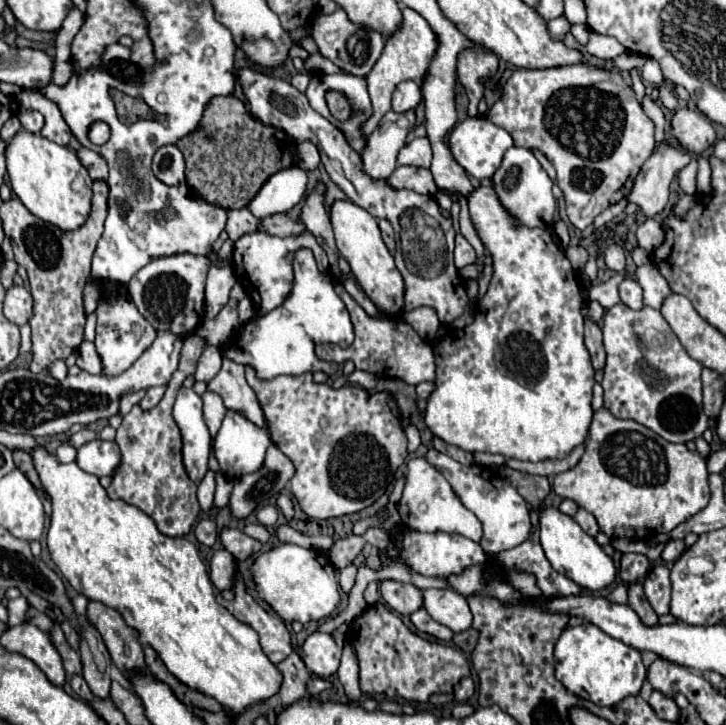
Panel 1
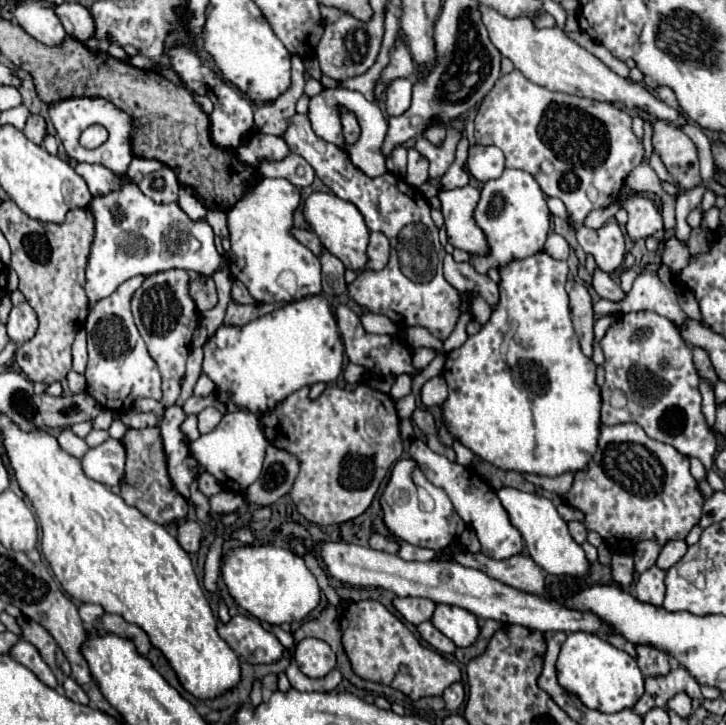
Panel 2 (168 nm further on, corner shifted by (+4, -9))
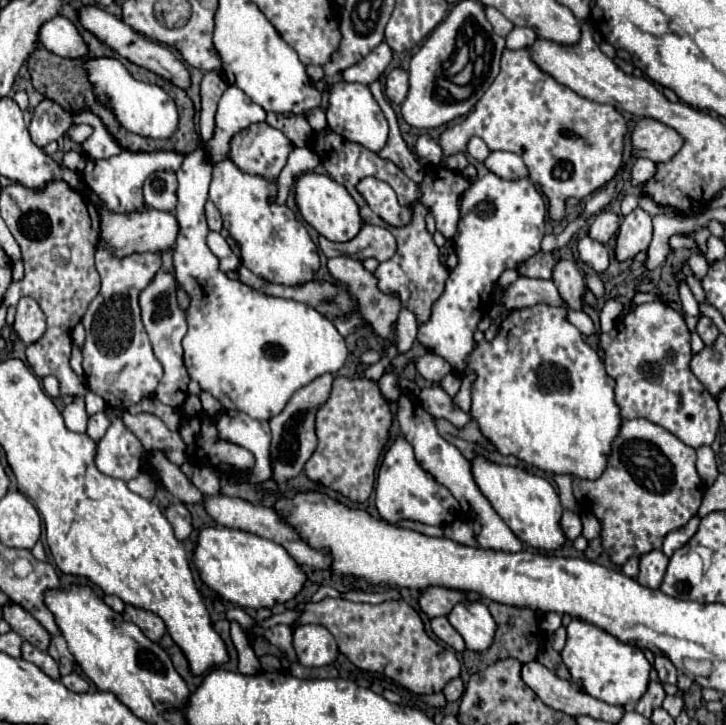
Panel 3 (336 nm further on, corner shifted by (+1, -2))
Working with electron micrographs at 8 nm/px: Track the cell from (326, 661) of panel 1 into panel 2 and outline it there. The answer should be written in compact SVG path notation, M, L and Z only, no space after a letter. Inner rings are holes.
M318 638L300 640L296 644L294 658L308 678L324 678L336 666L336 654L324 640Z

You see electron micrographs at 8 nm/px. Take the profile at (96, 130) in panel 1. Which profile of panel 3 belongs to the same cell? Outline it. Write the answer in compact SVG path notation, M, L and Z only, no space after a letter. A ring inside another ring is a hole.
M73 125L73 127L69 129L69 137L71 137L75 143L85 141L91 133L93 133L93 127L91 127L91 125Z

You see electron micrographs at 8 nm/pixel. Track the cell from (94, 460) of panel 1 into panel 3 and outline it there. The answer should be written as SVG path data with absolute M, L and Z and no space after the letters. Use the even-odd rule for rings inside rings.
M113 419L105 437L97 443L95 465L109 477L129 481L143 471L143 455L145 449L141 441L137 441L137 437L129 433L121 419Z

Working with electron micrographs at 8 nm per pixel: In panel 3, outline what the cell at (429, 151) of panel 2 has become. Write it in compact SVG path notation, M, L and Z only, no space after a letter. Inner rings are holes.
M505 49L503 57L501 57L501 73L495 77L491 87L477 101L473 113L469 113L461 123L447 127L437 137L437 143L443 149L441 167L445 167L447 157L465 151L467 141L473 135L481 137L491 151L501 149L501 151L517 153L529 169L529 179L533 183L537 183L541 187L541 191L549 197L549 217L561 219L565 213L567 197L583 199L583 197L591 195L593 191L601 189L605 183L609 183L615 177L615 173L623 161L623 143L625 143L625 135L627 135L627 121L613 105L593 103L593 101L577 95L569 87L559 85L553 77L543 73L531 61L527 49L519 49L519 51Z

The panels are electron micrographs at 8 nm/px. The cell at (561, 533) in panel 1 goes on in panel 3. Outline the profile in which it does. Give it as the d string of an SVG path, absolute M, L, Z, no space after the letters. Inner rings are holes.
M477 457L471 463L471 467L481 493L491 501L491 505L501 515L501 519L511 527L511 531L523 543L543 551L555 551L565 545L565 533L559 525L559 519L563 515L563 505L559 501L557 491L547 479L529 475L525 469L519 467L503 467L489 463L483 457Z

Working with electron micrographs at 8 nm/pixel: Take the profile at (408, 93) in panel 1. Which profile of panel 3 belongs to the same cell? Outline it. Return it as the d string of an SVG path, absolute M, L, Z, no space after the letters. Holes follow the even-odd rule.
M393 69L385 79L385 95L391 103L401 105L409 91L409 73L405 69Z

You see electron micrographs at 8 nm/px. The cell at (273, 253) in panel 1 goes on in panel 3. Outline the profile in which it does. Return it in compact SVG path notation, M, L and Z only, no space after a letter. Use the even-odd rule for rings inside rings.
M231 159L215 165L209 199L223 217L223 227L239 243L241 263L261 279L279 285L303 285L321 267L319 251L305 225L287 205L277 203L277 181L241 171Z

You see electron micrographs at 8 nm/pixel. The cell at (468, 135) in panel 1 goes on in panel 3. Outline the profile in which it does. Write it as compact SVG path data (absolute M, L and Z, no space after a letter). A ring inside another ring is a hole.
M491 151L483 163L491 173L495 173L501 179L527 177L527 169L525 169L525 163L521 161L521 157L517 157L515 153L509 153L509 151Z

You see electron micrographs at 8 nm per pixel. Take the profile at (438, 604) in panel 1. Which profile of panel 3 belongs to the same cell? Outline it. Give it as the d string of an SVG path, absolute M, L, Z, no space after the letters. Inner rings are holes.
M457 603L447 615L453 629L465 639L467 649L487 649L493 641L495 621L485 603Z

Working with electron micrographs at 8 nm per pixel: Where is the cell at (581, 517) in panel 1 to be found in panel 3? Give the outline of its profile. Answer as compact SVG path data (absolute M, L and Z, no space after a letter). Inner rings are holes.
M565 509L565 511L563 511L563 517L561 517L561 527L563 527L567 539L573 541L573 539L577 539L577 537L581 535L581 529L583 529L583 525L581 525L581 517L579 517L577 513Z

